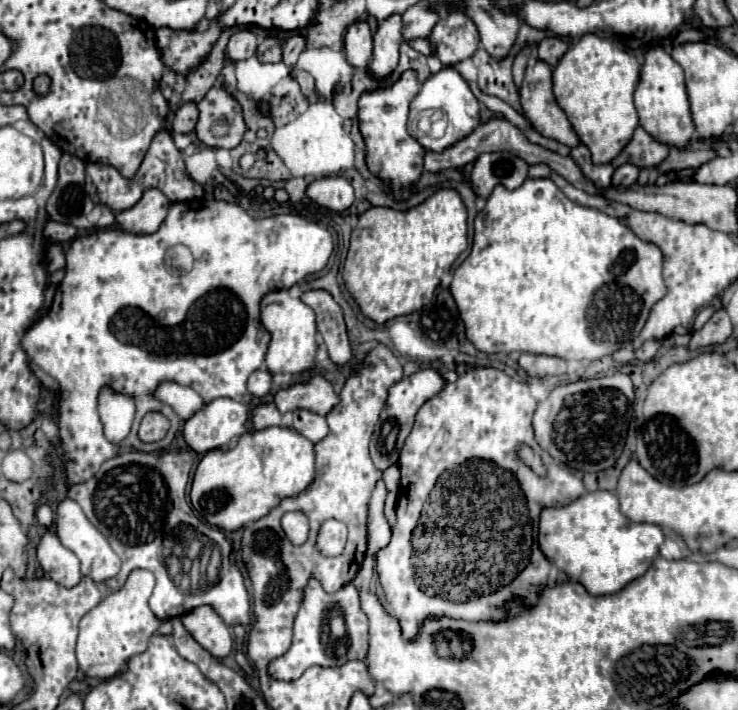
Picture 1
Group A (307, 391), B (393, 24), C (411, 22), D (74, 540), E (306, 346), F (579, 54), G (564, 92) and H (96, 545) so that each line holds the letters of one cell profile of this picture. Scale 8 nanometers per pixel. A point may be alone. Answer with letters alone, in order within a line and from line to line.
A
B
C
D H
E
F G

